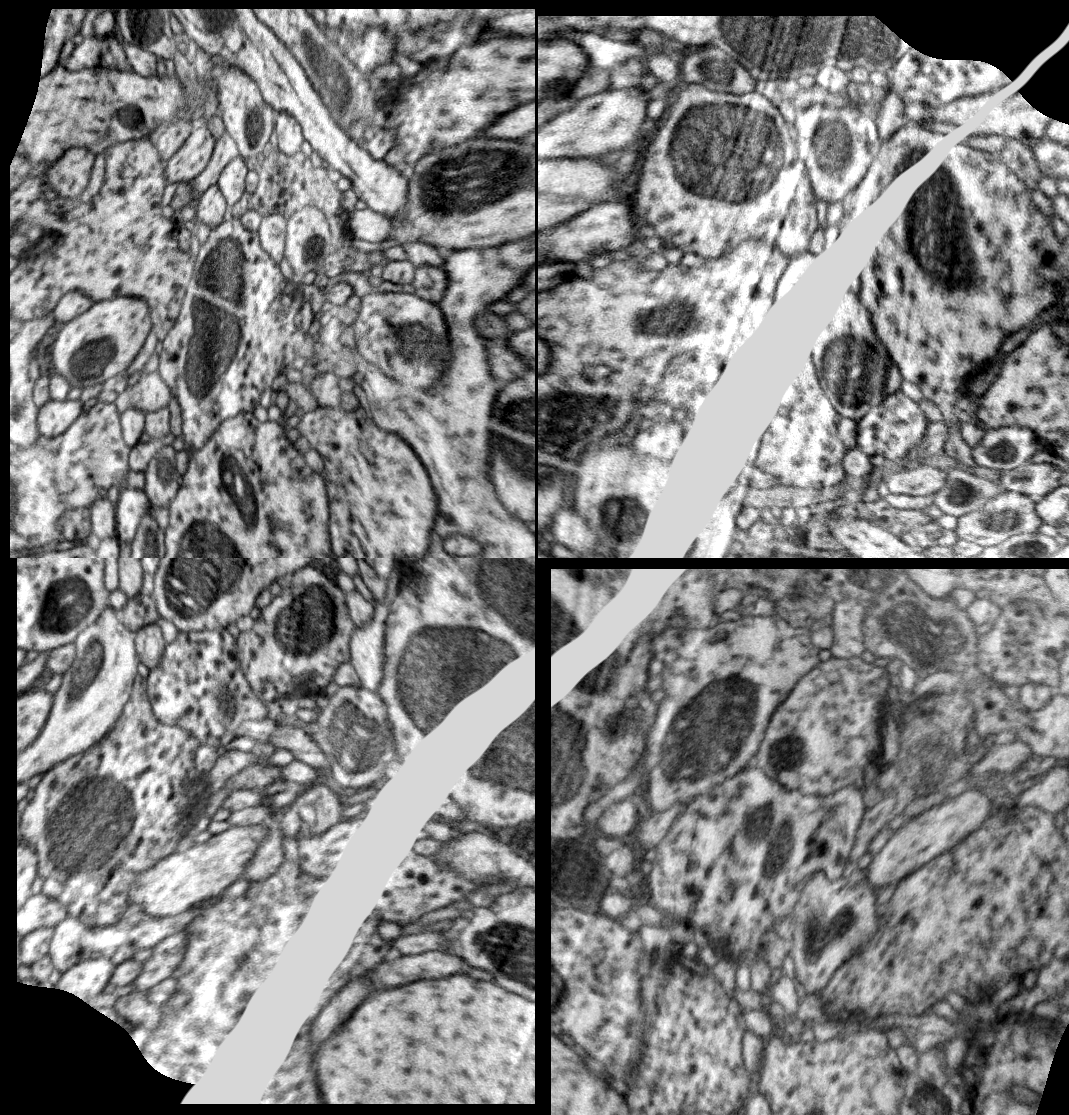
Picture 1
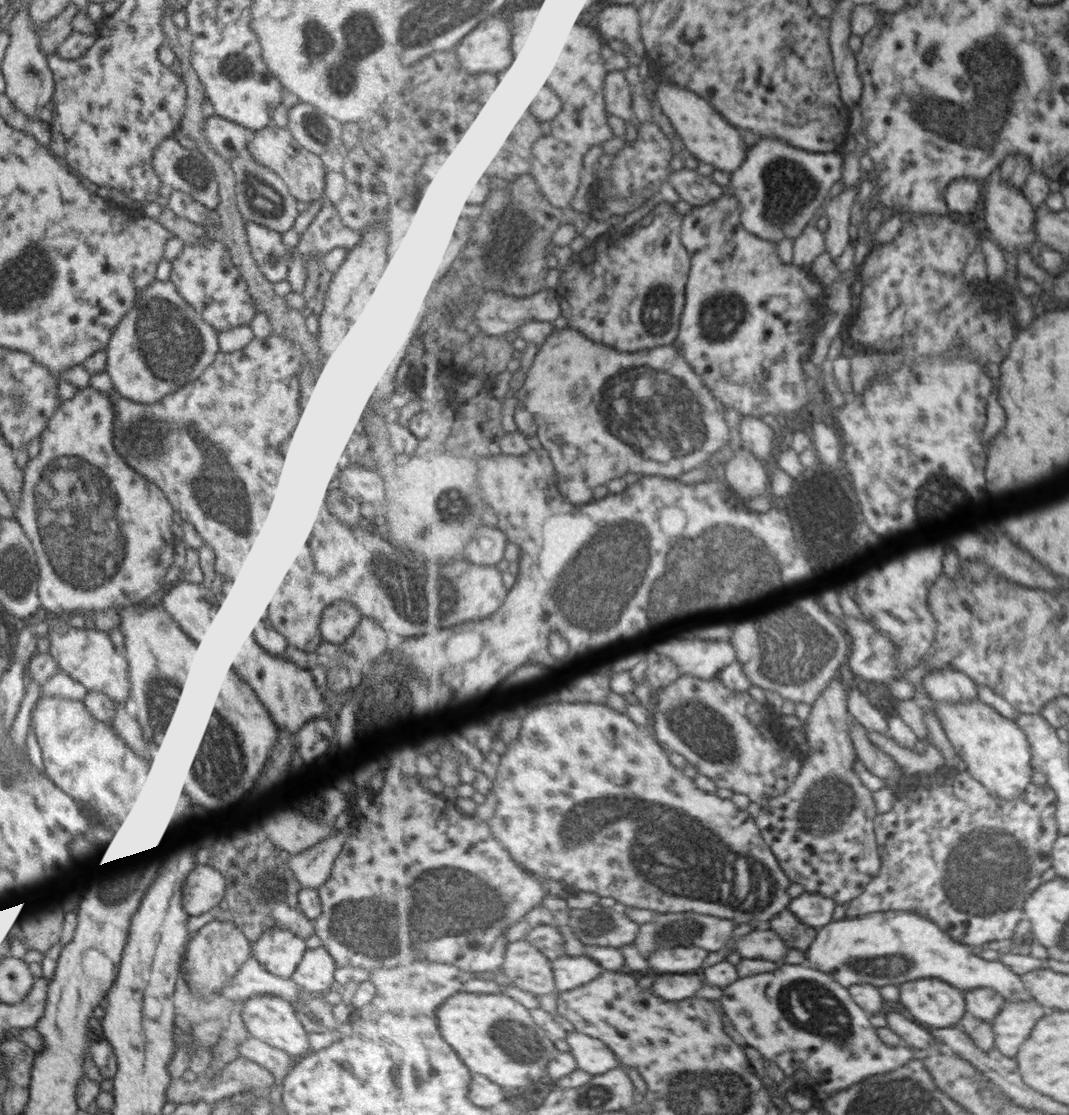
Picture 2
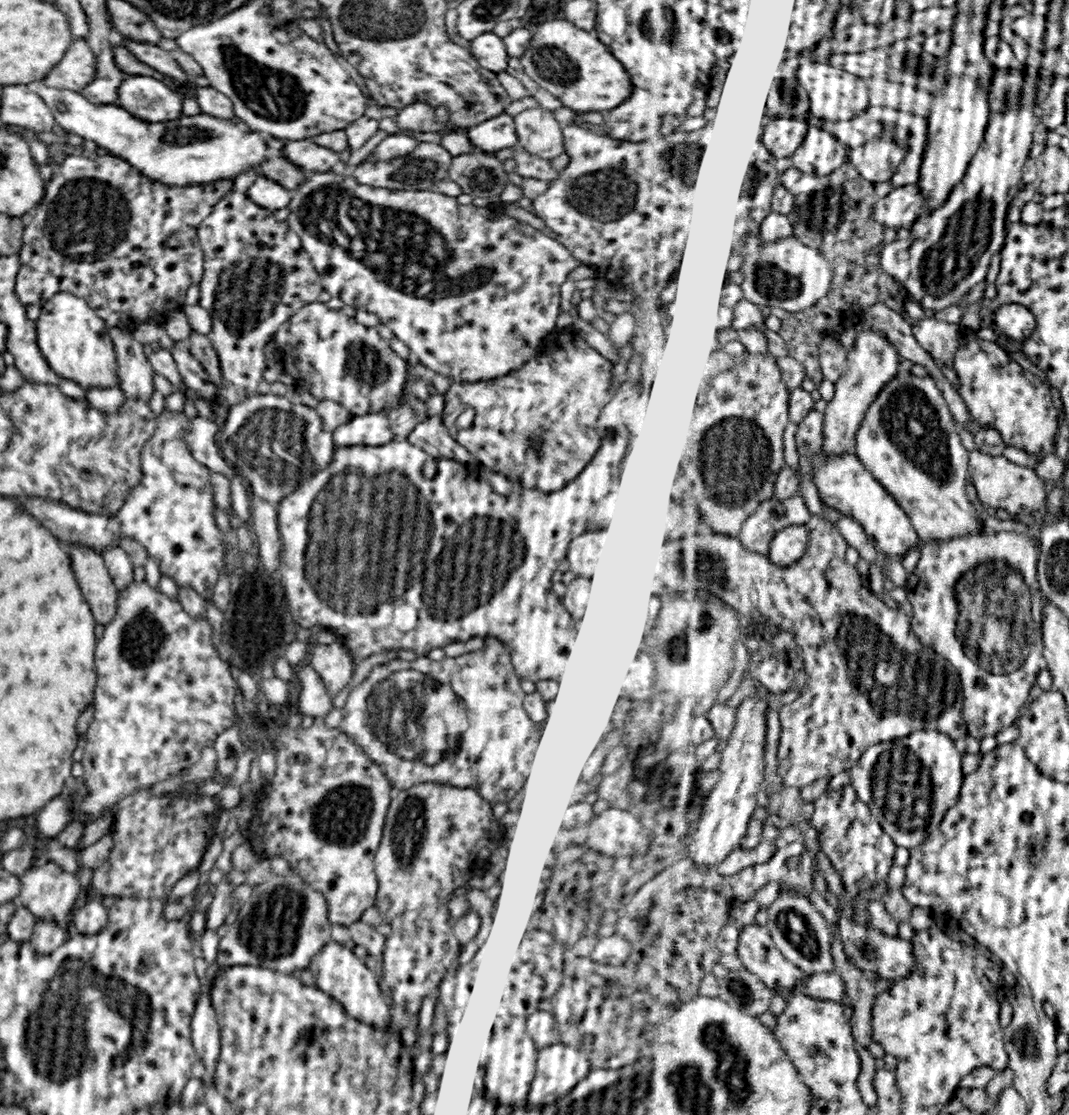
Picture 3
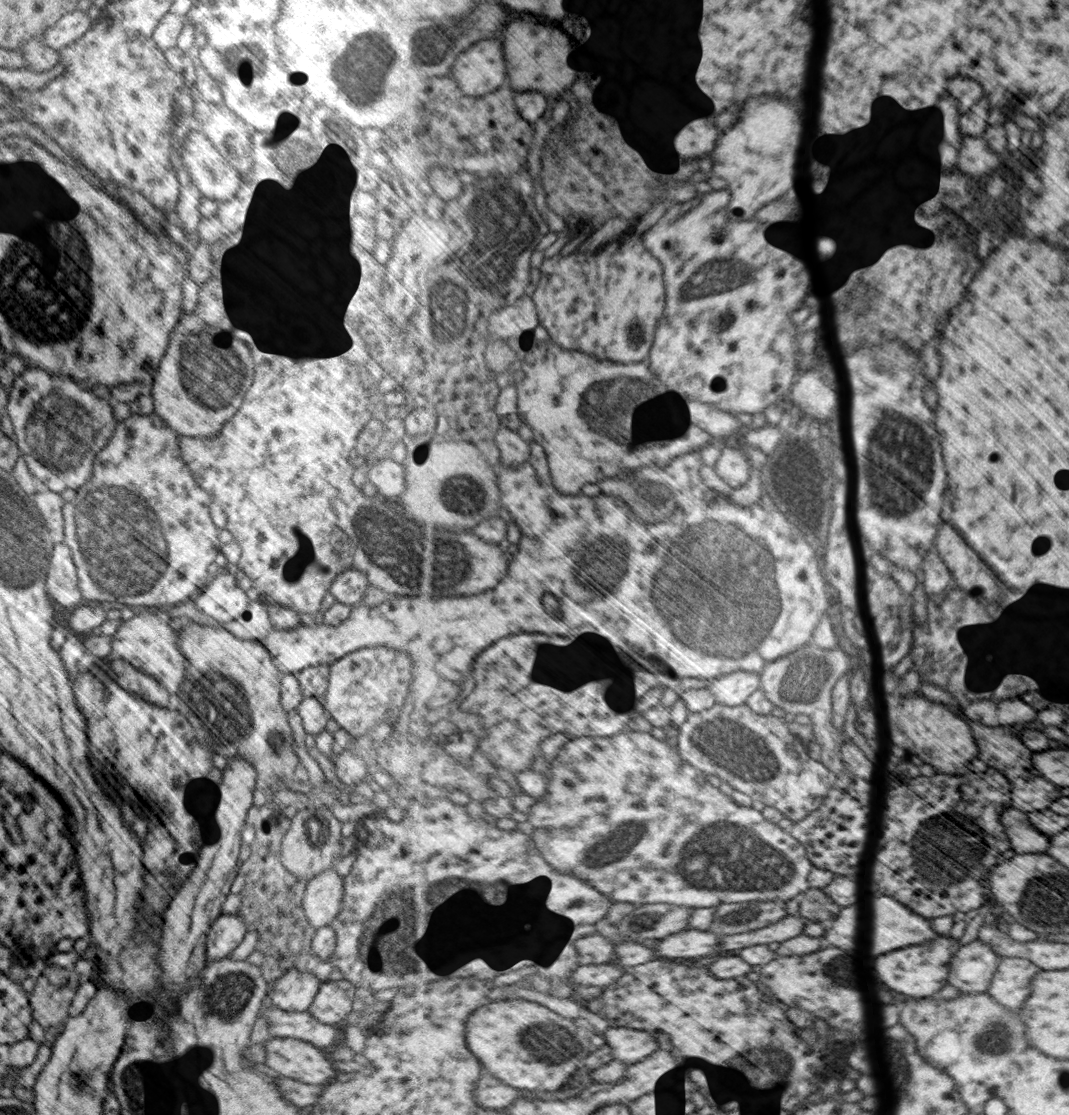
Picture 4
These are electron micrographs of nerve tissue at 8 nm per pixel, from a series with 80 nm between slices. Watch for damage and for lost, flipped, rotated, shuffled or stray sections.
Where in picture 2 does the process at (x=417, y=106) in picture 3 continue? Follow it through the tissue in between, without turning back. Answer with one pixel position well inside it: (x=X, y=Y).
(x=679, y=988)

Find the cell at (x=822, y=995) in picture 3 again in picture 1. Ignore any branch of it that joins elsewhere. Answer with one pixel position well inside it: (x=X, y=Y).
(x=1034, y=478)

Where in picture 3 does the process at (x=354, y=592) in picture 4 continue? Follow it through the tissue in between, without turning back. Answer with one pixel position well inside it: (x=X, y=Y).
(x=788, y=546)

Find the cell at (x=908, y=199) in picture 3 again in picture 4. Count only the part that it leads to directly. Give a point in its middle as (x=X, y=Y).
(x=226, y=932)

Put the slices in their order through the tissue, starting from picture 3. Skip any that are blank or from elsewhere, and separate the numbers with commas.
3, 2, 1, 4

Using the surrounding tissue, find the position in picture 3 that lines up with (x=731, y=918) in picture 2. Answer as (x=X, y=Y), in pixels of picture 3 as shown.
(x=349, y=185)

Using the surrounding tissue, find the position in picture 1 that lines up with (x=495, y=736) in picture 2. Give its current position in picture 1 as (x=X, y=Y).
(x=306, y=440)

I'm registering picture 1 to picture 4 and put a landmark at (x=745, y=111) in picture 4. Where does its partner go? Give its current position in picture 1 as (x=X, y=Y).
(x=881, y=919)

